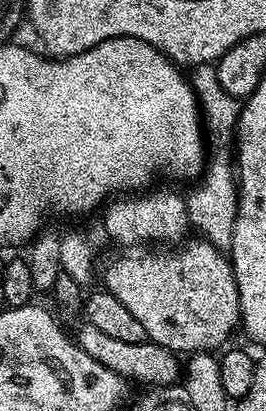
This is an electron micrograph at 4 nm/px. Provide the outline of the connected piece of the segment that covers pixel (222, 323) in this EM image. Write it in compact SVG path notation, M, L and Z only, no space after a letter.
M190 241L177 248L155 249L155 254L122 254L107 264L104 282L105 290L144 324L147 339L178 356L225 347L240 322L236 276L229 257L211 242Z

